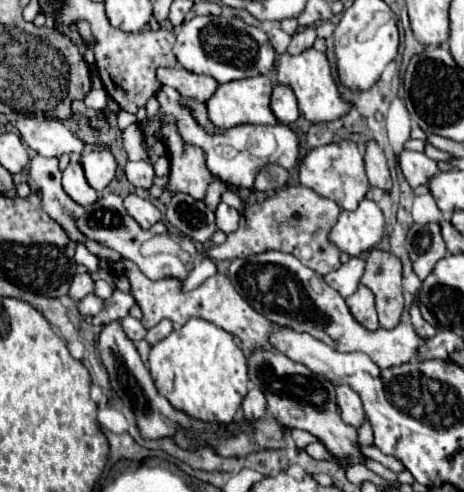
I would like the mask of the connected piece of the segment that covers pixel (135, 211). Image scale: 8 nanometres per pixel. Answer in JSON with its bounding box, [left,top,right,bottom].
[124,194,162,230]

